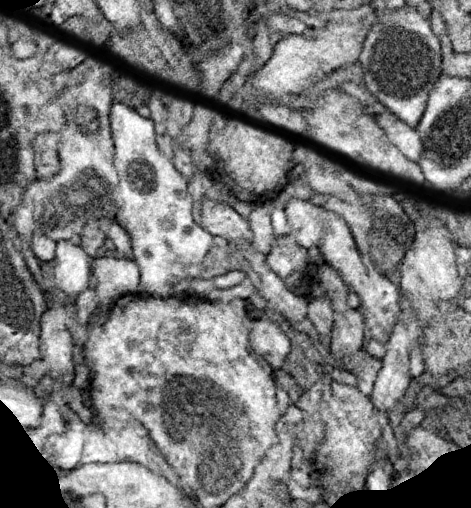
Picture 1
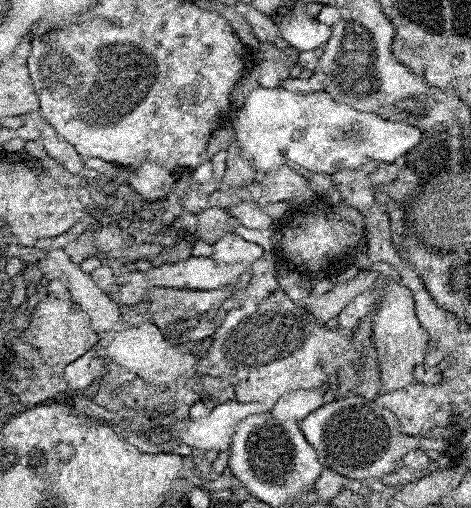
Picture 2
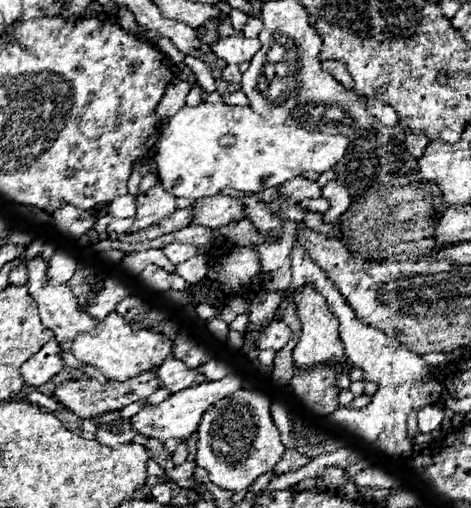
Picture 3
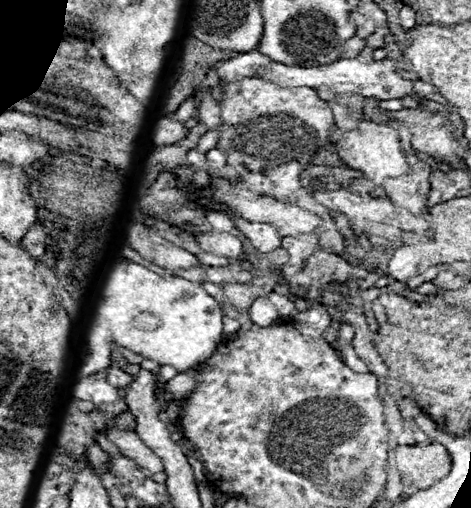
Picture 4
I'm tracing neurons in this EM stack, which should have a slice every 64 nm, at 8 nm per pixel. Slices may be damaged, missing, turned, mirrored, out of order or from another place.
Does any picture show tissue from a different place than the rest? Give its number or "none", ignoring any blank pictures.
none

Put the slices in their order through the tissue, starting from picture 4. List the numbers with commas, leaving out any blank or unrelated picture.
4, 3, 2, 1

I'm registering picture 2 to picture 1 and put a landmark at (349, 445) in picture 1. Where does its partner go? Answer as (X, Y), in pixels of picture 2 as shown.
(21, 201)

